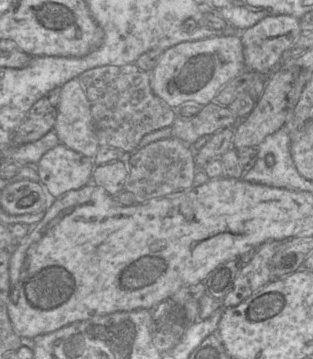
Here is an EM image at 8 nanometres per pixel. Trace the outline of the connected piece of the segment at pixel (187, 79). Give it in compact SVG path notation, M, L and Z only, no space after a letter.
M214 36L182 42L165 50L151 71L150 83L153 92L173 108L189 101L206 105L213 102L219 91L244 70L241 37Z

